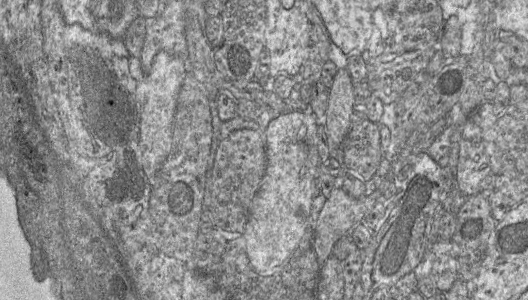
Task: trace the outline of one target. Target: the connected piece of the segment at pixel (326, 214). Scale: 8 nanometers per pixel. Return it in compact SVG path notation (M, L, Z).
M343 187L331 190L313 224L313 248L321 265L331 256L336 242L343 236L349 236L377 201L384 199L383 193L376 189L370 189L361 198L350 196Z

